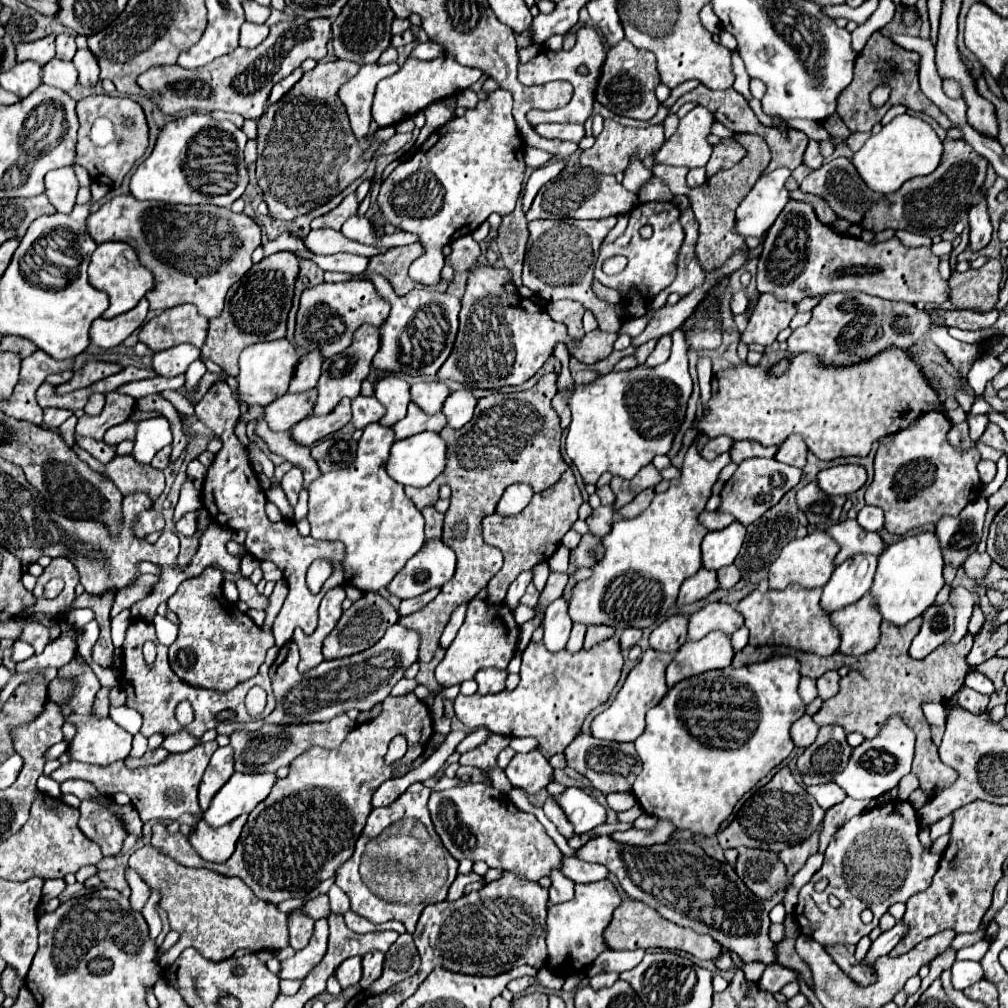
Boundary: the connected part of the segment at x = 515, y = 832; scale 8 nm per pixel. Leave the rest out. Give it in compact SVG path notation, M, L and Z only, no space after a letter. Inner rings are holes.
M470 782L464 786L432 792L428 808L444 848L456 860L484 860L490 868L512 870L528 880L540 880L542 876L548 876L552 868L560 868L562 852L546 834L544 826L536 820L536 816L518 808L514 812L512 800L496 792L488 784Z

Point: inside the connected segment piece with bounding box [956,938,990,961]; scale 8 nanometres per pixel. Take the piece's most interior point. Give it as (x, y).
(975, 952)

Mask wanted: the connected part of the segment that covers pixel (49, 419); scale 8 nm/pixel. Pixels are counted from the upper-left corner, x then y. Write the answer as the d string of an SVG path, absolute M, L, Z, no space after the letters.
M48 408L44 410L44 424L50 428L58 428L68 416L72 416L70 410L60 410L60 408Z

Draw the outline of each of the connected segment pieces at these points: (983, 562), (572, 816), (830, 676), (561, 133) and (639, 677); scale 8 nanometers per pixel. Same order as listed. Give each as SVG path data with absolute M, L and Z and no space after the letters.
M976 552L964 562L964 566L966 566L966 576L980 582L982 578L986 578L986 574L988 574L988 570L992 566L992 558L988 558L986 552L984 554Z
M566 788L562 794L554 796L558 806L564 810L566 818L574 824L576 834L590 832L594 826L606 820L606 810L582 788Z
M834 670L828 672L828 674L822 674L822 676L816 680L818 696L820 696L822 700L834 696L834 694L838 692L838 680L840 680L840 676L838 676L838 672L834 672Z
M538 124L534 130L544 138L558 138L572 142L580 142L584 138L584 126L580 124Z
M648 648L642 656L642 660L628 672L624 686L616 694L614 702L592 720L592 736L604 738L604 740L616 740L616 742L634 742L642 732L644 732L644 716L646 712L656 706L664 694L668 692L664 672L668 664L672 662L672 654L666 652L656 652Z

